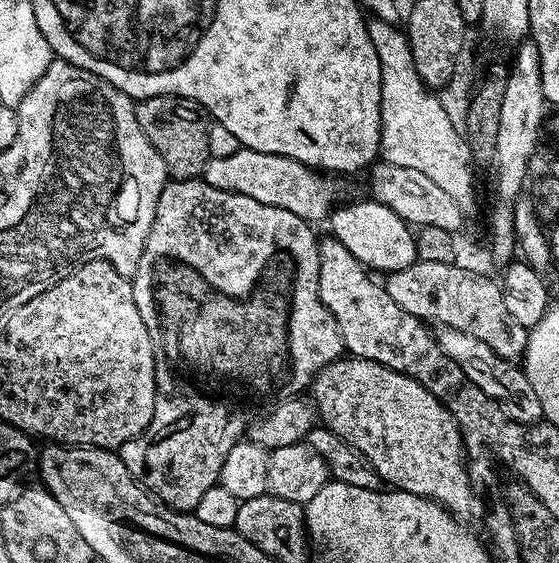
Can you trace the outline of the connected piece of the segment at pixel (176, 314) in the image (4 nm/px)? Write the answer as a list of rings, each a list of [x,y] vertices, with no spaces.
[[[199,177],[196,179],[174,179],[167,182],[166,188],[160,193],[158,204],[156,205],[156,213],[154,214],[154,223],[151,225],[151,233],[144,245],[143,256],[140,257],[139,269],[133,275],[132,282],[134,285],[134,296],[136,297],[136,309],[140,309],[140,317],[145,317],[146,311],[150,311],[150,319],[144,319],[144,325],[148,329],[148,337],[154,346],[154,376],[156,377],[156,401],[154,402],[154,416],[152,421],[146,426],[146,430],[141,435],[137,435],[135,439],[130,439],[120,448],[120,454],[124,465],[128,469],[128,473],[132,473],[132,477],[137,479],[159,503],[165,503],[167,507],[173,507],[175,511],[193,512],[194,507],[200,501],[200,497],[204,497],[204,493],[208,493],[208,489],[212,489],[218,483],[220,477],[220,469],[224,465],[224,457],[228,457],[228,449],[232,449],[232,445],[243,442],[244,436],[247,434],[248,428],[255,419],[259,418],[267,409],[275,407],[276,404],[282,403],[285,399],[293,399],[301,396],[302,391],[313,384],[315,377],[322,372],[330,363],[336,362],[337,359],[343,358],[344,348],[342,346],[342,333],[332,313],[321,303],[320,293],[318,292],[318,274],[319,259],[318,246],[319,236],[314,236],[314,231],[309,222],[300,217],[296,217],[296,213],[288,213],[288,209],[280,209],[276,205],[264,205],[260,201],[252,201],[252,197],[244,197],[237,195],[231,191],[221,191],[212,185],[208,185],[205,179]]]

